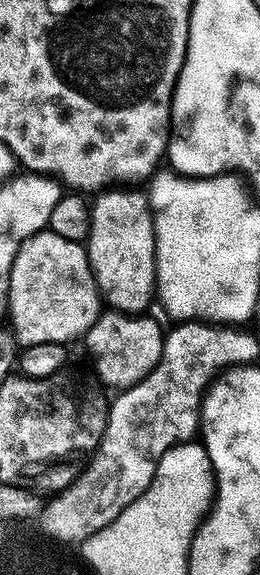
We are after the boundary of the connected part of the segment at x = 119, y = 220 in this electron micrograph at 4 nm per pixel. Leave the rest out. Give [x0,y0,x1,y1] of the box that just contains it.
[86,204,156,314]

